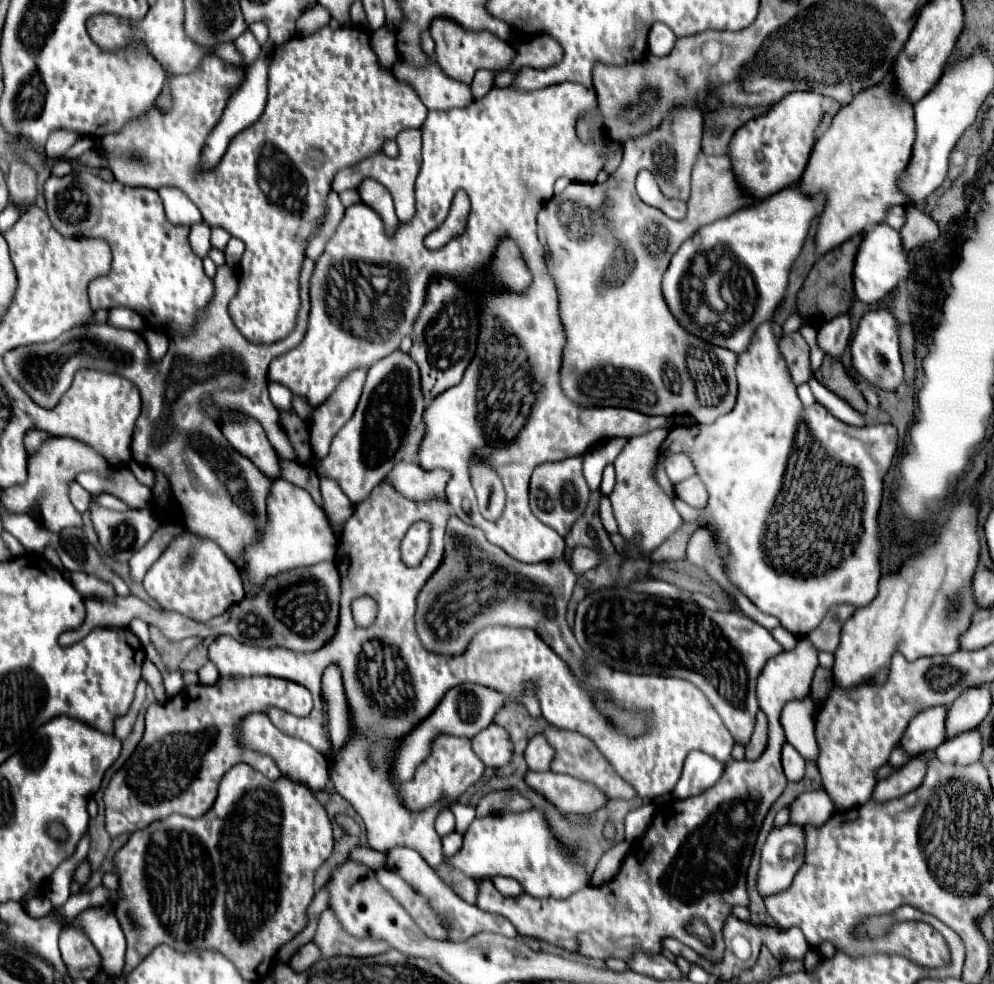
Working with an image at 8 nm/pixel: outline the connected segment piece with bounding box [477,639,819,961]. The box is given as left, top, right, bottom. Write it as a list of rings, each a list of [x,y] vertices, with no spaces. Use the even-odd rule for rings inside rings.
[[[799,639],[793,651],[783,651],[767,661],[757,677],[759,709],[769,721],[769,745],[765,753],[757,761],[731,761],[713,787],[695,797],[673,799],[661,807],[645,837],[631,845],[613,881],[601,887],[585,887],[561,901],[535,899],[527,893],[503,897],[493,883],[481,881],[477,907],[507,917],[519,935],[531,935],[595,959],[619,957],[629,961],[639,951],[657,955],[661,951],[661,939],[675,937],[699,955],[719,961],[725,917],[731,915],[733,905],[749,905],[745,873],[761,821],[787,785],[781,769],[785,735],[779,725],[779,713],[785,703],[809,695],[817,665],[817,649],[807,639]],[[693,919],[701,919],[709,927],[713,935],[711,945],[687,929]]]

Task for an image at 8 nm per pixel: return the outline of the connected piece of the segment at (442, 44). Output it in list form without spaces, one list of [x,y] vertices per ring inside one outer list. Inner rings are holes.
[[[439,17],[431,23],[429,31],[431,31],[431,37],[435,41],[435,55],[437,55],[441,69],[457,81],[471,83],[477,69],[489,69],[489,71],[505,69],[509,65],[509,61],[513,59],[511,45],[501,41],[493,33],[487,33],[485,29],[469,31],[469,29],[463,29],[461,25],[457,25],[457,21],[453,21],[453,19]]]

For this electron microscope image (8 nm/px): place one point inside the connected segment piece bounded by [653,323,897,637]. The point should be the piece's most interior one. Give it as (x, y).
(824, 551)

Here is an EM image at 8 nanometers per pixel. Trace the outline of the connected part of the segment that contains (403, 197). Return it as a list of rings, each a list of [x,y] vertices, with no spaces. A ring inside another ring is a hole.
[[[407,129],[401,131],[397,135],[397,145],[399,145],[399,157],[397,159],[389,159],[383,153],[377,153],[377,157],[367,157],[365,161],[357,163],[355,167],[347,167],[343,171],[337,173],[335,181],[333,181],[333,189],[351,189],[351,187],[359,187],[359,183],[363,181],[363,177],[371,177],[377,181],[381,181],[391,193],[393,193],[393,201],[395,201],[395,209],[397,209],[397,217],[401,221],[407,221],[413,217],[415,211],[415,197],[413,197],[413,185],[415,185],[415,177],[421,169],[421,129]]]

